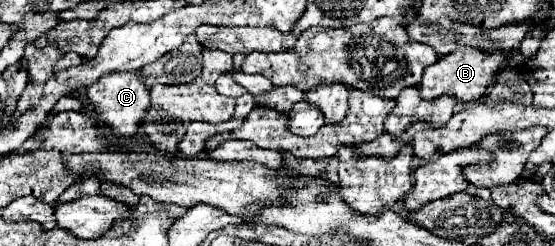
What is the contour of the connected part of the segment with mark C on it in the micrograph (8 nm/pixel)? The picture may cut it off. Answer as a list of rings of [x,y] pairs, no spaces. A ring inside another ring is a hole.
[[[140,71],[106,73],[86,89],[86,95],[94,103],[96,123],[110,125],[116,135],[124,137],[132,137],[138,133],[138,123],[144,121],[144,113],[150,107],[150,91],[144,85],[144,77]]]

